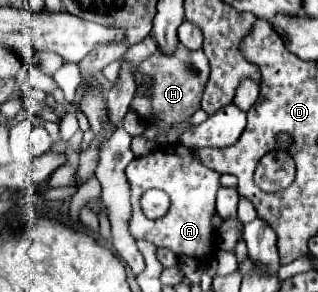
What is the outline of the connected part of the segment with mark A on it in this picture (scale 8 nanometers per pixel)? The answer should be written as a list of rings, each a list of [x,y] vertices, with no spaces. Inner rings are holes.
[[[175,144],[161,146],[155,152],[135,158],[127,168],[125,176],[131,186],[131,220],[129,232],[137,240],[151,240],[155,246],[171,248],[177,256],[187,254],[201,262],[207,262],[215,252],[215,238],[211,228],[211,216],[215,212],[215,194],[219,190],[219,174],[201,166],[193,148]],[[159,188],[171,198],[171,206],[163,218],[149,220],[139,208],[141,192]]]

